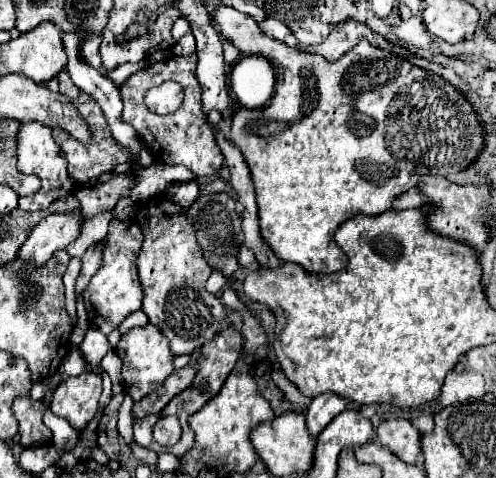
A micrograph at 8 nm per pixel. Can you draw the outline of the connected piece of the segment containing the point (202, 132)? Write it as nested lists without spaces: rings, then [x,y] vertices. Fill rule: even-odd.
[[[169,55],[165,61],[153,63],[147,69],[129,75],[127,81],[119,89],[121,89],[121,97],[123,97],[123,121],[133,125],[135,131],[141,135],[141,139],[145,139],[145,145],[149,147],[153,159],[167,163],[167,165],[185,165],[197,177],[207,177],[207,175],[219,173],[219,169],[223,165],[223,155],[215,143],[213,129],[205,121],[203,111],[201,111],[201,85],[195,77],[195,65],[197,65],[195,55],[187,55],[187,57]],[[163,81],[181,83],[183,91],[185,91],[185,101],[179,107],[179,111],[161,117],[161,115],[151,113],[145,107],[143,95],[147,89],[151,89]]]

